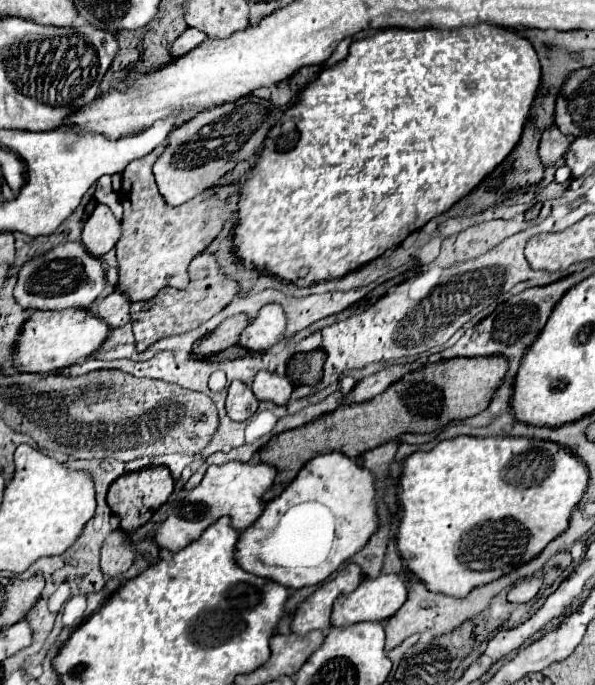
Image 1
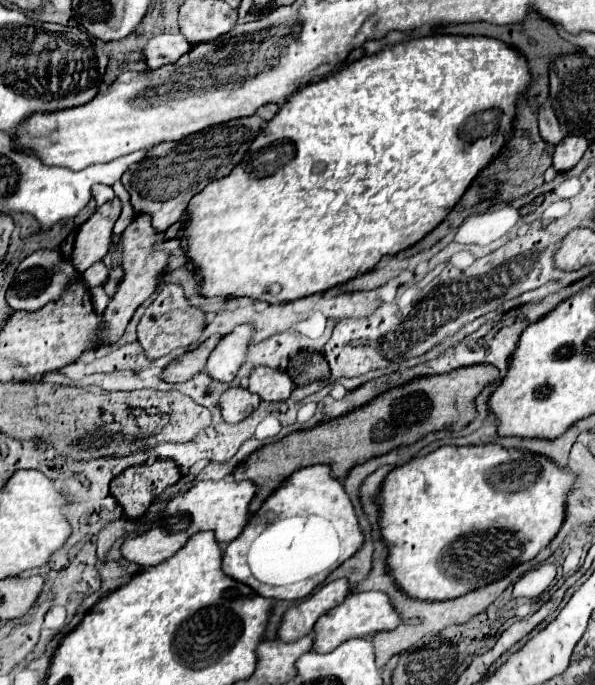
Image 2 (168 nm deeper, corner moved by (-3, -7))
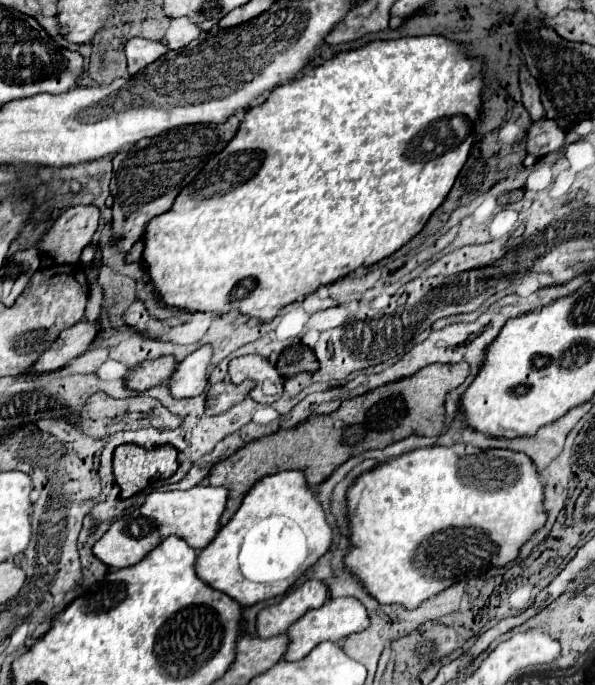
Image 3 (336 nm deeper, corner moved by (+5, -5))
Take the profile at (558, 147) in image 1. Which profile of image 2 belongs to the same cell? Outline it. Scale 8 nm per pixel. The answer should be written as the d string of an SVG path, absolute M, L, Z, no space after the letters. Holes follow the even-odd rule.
M544 104L538 112L538 126L540 126L540 136L550 142L550 144L558 144L564 138L564 130L552 110L550 104Z

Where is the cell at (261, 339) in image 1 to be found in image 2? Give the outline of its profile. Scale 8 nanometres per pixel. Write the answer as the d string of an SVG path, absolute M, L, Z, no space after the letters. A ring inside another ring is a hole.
M242 324L234 328L228 336L224 336L216 350L208 356L208 362L204 366L204 372L218 382L232 382L242 360L246 358L246 350L250 346L252 326Z

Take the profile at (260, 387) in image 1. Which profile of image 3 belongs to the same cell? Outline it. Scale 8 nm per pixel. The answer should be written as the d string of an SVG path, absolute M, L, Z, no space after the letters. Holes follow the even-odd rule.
M248 354L248 356L230 360L228 372L234 384L242 384L244 380L256 382L256 386L250 392L252 400L256 402L272 404L282 396L282 390L284 390L282 376L276 372L276 368L266 358L258 354Z

